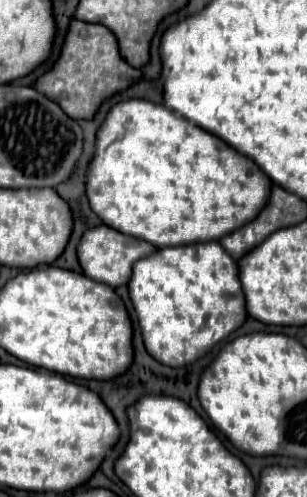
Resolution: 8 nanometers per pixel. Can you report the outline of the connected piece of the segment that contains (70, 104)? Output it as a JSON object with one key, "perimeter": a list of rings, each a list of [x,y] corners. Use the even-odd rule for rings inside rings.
{"perimeter":[[[70,21],[70,27],[66,31],[60,57],[52,65],[50,71],[40,75],[32,87],[50,97],[54,103],[66,111],[72,119],[92,119],[98,105],[112,93],[132,85],[136,79],[140,79],[140,71],[130,67],[118,53],[118,43],[112,31],[108,31],[104,25],[96,23],[84,23],[84,21]],[[110,55],[110,75],[106,69],[106,59]]]}

